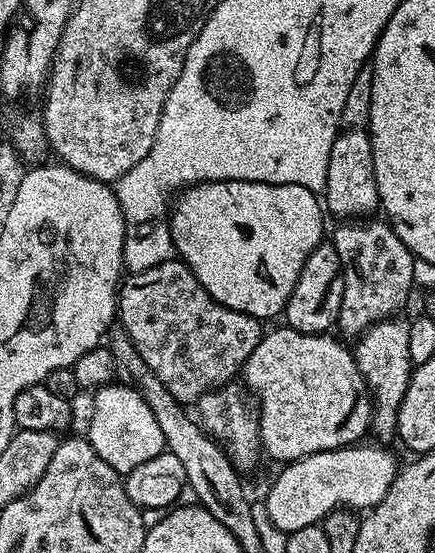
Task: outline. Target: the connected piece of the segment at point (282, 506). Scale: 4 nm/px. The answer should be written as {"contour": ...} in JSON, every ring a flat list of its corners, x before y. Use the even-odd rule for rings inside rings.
{"contour":[[358,442,352,445,351,452,357,456,341,456,345,455,342,449,336,448,286,463,282,467,285,469,274,478,269,493,263,496,267,514,275,527,288,534,295,530,303,530,303,526,320,524,325,516,331,514,336,508,350,510,374,508,383,498,383,494,387,494,391,482,398,474,398,469,396,467,383,469,381,484,377,484,377,468,365,456,374,456,385,464,391,463,393,456,380,443,365,443],[325,460,333,460,334,465,328,464],[304,468,309,468,305,472,305,480,301,476,293,476]]}

